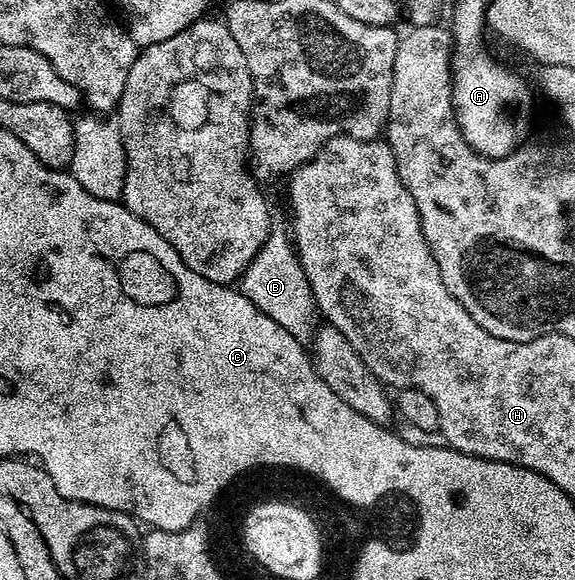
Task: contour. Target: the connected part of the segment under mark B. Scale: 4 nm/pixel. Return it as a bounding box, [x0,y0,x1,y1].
[240,227,320,343]

